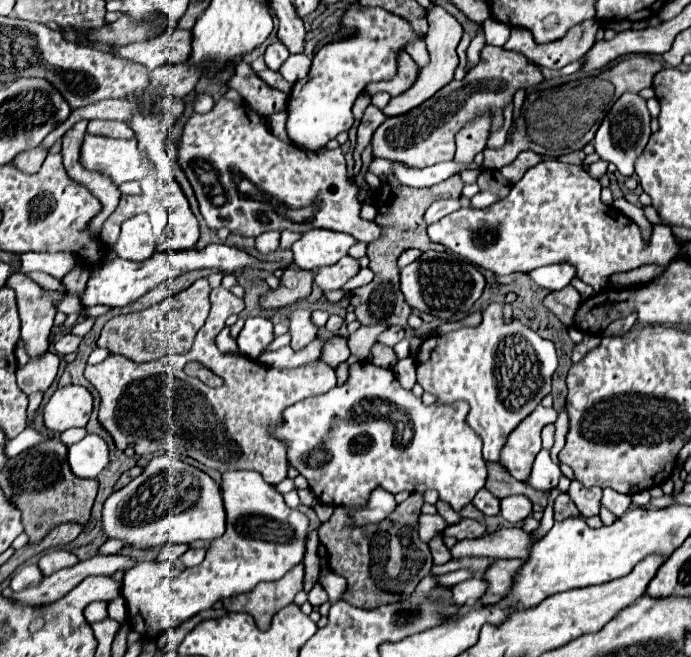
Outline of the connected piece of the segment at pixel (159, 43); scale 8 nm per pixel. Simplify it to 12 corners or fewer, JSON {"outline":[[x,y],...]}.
{"outline":[[171,30],[125,44],[115,56],[147,70],[187,62],[191,32]]}

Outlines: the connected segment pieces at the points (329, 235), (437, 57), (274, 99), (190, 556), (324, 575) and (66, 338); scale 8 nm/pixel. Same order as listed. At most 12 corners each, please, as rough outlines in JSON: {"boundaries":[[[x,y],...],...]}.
{"boundaries":[[[313,228],[293,244],[305,270],[333,266],[357,240]],[[443,6],[427,10],[429,64],[391,98],[385,116],[405,114],[447,86],[457,68],[461,24]],[[247,62],[227,86],[263,118],[287,110],[287,94],[267,86]],[[189,548],[183,554],[185,566],[197,566],[205,558],[205,548]],[[321,564],[319,582],[331,604],[343,600],[347,582]],[[73,332],[61,334],[53,348],[59,356],[75,352],[81,336]]]}

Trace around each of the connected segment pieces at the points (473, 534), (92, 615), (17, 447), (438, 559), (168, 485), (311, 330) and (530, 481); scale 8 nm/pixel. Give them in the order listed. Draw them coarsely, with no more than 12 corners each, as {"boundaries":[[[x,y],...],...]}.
{"boundaries":[[[471,518],[451,524],[443,536],[457,540],[477,538],[485,534],[485,526]],[[91,602],[85,618],[93,624],[107,618],[107,602]],[[27,426],[9,440],[7,456],[13,458],[23,450],[49,440],[49,436]],[[435,536],[429,542],[433,562],[445,564],[451,560],[449,548],[443,536]],[[163,454],[105,500],[127,548],[225,532],[221,486]],[[293,310],[289,334],[293,350],[303,350],[317,336],[309,310]],[[547,450],[533,462],[527,486],[549,492],[557,486],[561,470],[553,466]]]}

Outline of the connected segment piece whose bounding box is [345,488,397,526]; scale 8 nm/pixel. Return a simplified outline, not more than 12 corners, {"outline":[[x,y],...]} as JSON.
{"outline":[[383,488],[363,508],[345,508],[353,526],[377,524],[397,508]]}

